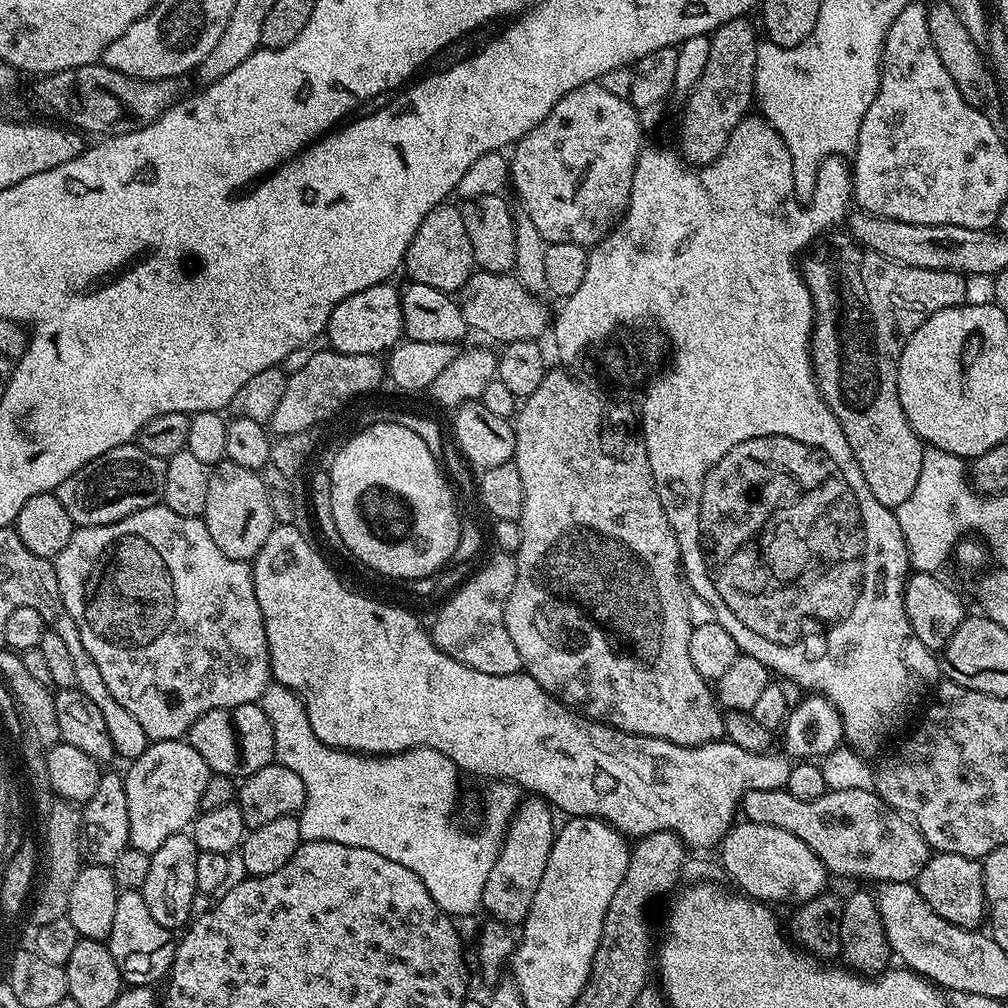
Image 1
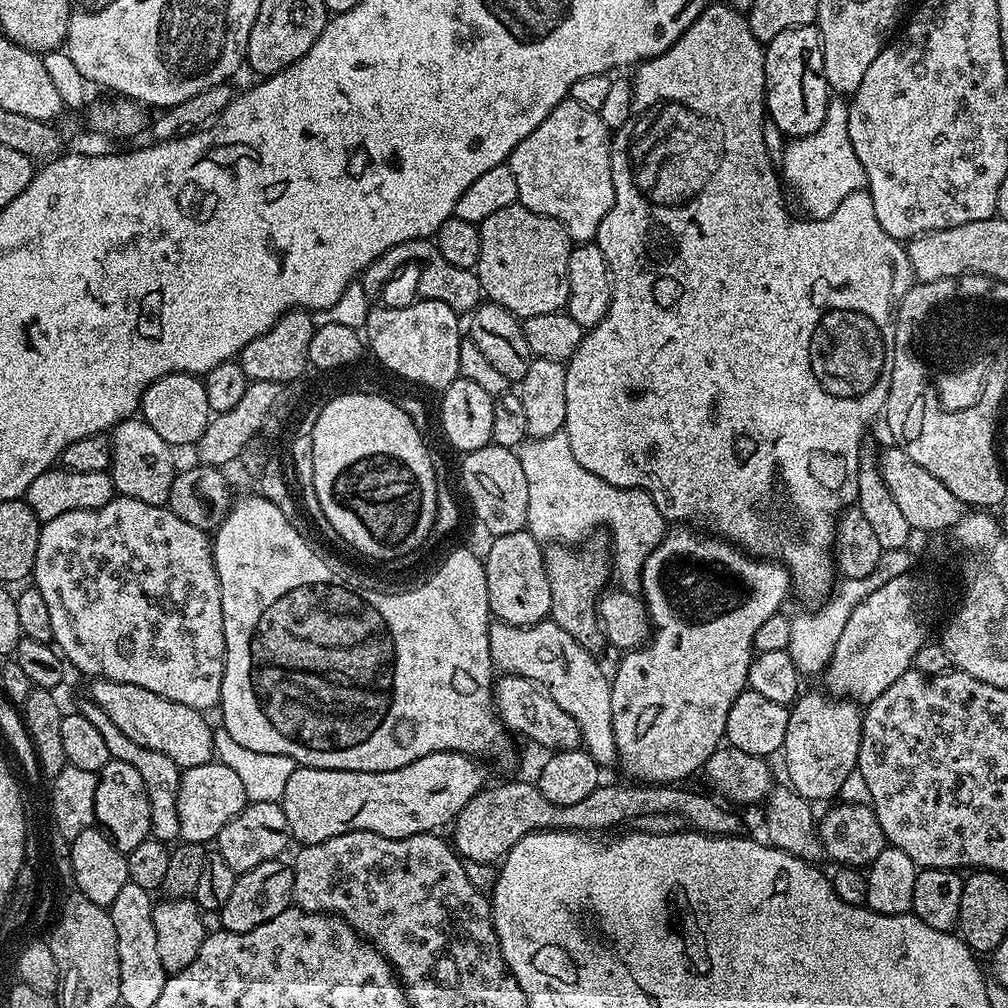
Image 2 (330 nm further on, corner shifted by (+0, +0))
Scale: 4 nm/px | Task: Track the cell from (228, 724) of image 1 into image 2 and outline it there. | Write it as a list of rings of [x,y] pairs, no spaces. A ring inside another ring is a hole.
[[[93,679],[88,688],[91,703],[98,705],[106,718],[126,734],[138,746],[146,746],[158,754],[166,754],[178,767],[193,768],[213,763],[212,747],[213,725],[208,725],[208,716],[196,708],[182,706],[182,702],[170,702],[170,698],[162,698],[162,694],[154,694],[150,690],[142,690],[142,686],[130,686],[126,682]]]

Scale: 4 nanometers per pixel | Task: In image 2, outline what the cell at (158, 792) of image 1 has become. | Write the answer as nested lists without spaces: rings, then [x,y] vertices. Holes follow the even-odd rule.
[[[219,762],[185,768],[180,774],[178,786],[178,824],[180,840],[185,844],[207,845],[215,841],[216,835],[239,814],[245,804],[249,803],[246,789],[238,774],[230,770],[230,766]]]

